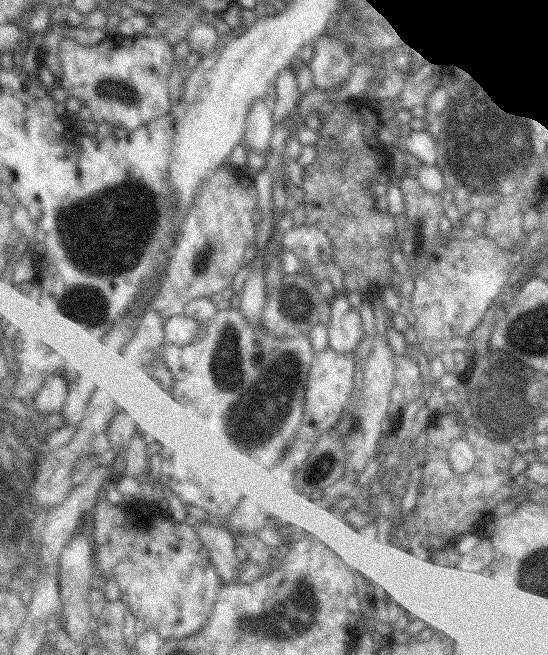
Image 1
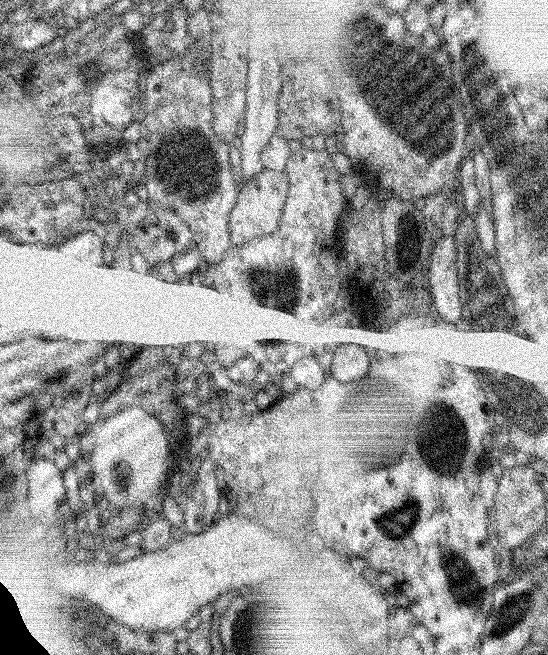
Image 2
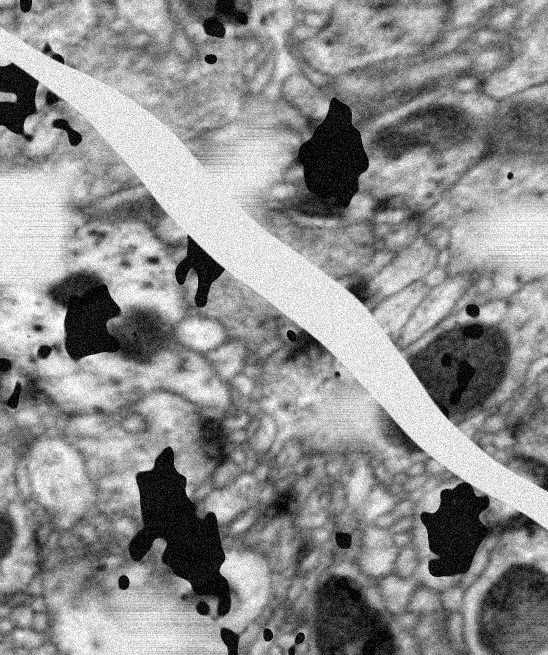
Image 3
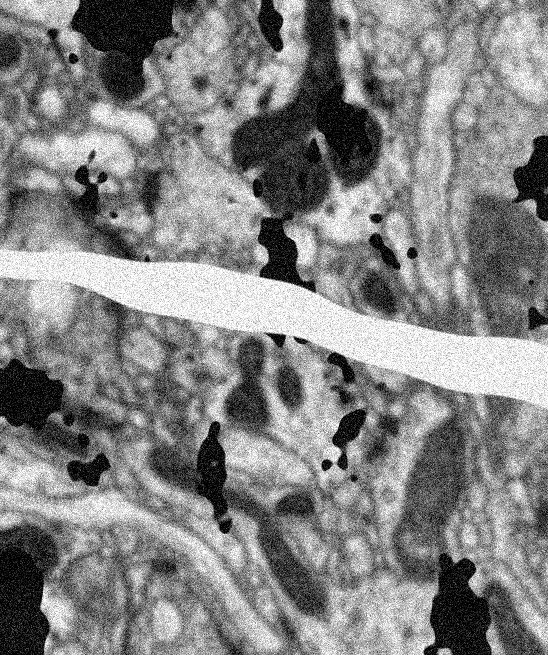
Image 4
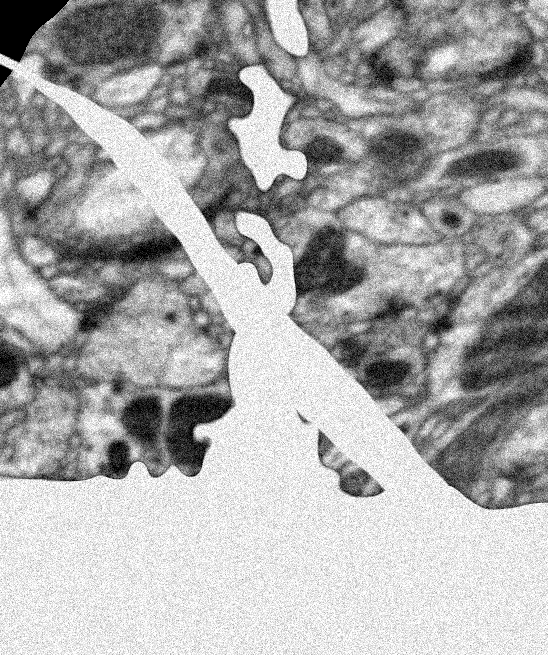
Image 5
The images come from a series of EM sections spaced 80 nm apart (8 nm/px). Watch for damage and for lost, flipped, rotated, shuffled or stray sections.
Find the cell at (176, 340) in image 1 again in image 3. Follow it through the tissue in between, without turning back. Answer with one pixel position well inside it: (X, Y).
(201, 335)

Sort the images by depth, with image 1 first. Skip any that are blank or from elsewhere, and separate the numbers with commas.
1, 4, 5, 2, 3

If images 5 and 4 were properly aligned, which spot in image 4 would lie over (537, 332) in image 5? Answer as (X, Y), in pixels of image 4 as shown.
(445, 495)

